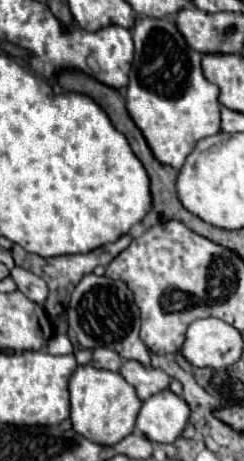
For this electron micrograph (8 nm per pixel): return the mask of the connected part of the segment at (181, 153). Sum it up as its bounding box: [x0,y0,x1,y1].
[125,16,221,168]

